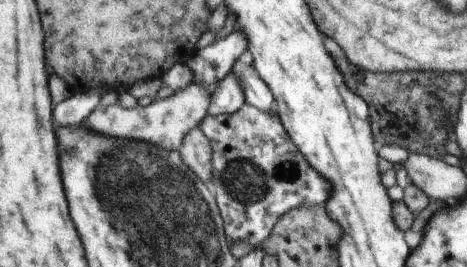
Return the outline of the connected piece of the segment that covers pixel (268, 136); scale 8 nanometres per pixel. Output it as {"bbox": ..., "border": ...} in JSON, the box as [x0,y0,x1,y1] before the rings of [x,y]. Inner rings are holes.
{"bbox":[199,103,332,247],"border":[[[244,103],[237,112],[231,115],[223,114],[216,116],[205,116],[199,125],[199,129],[207,136],[212,157],[212,181],[208,185],[210,186],[210,191],[213,193],[216,204],[218,205],[218,212],[222,216],[222,225],[225,230],[225,238],[227,245],[231,247],[233,243],[246,243],[250,246],[261,245],[270,232],[273,231],[274,225],[277,223],[283,215],[290,211],[291,208],[300,206],[301,204],[319,205],[324,204],[326,200],[330,197],[330,192],[332,191],[332,185],[323,177],[320,176],[316,169],[313,169],[298,149],[298,146],[294,144],[289,134],[284,129],[282,122],[280,121],[277,113],[264,112],[263,110],[257,109],[255,106]]]}

